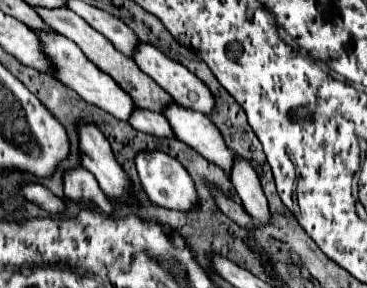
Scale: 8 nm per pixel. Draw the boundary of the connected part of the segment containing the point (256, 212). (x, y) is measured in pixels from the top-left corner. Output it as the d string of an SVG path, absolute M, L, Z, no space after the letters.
M237 157L237 163L233 163L231 183L237 189L237 195L241 197L241 203L245 207L245 211L253 219L257 219L259 223L267 225L271 221L271 211L269 211L267 197L261 189L261 183L259 183L259 177L257 177L255 169L243 157Z

